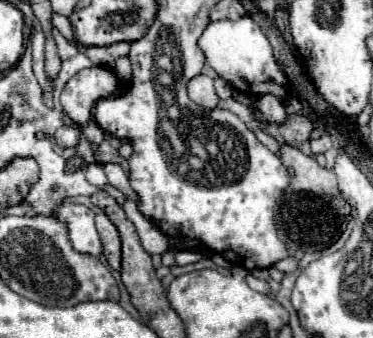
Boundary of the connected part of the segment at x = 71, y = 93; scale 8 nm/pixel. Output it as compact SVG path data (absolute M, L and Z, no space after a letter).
M109 67L81 69L67 81L61 93L61 105L65 115L77 125L87 125L91 121L91 111L97 99L113 95L117 85L119 77Z

